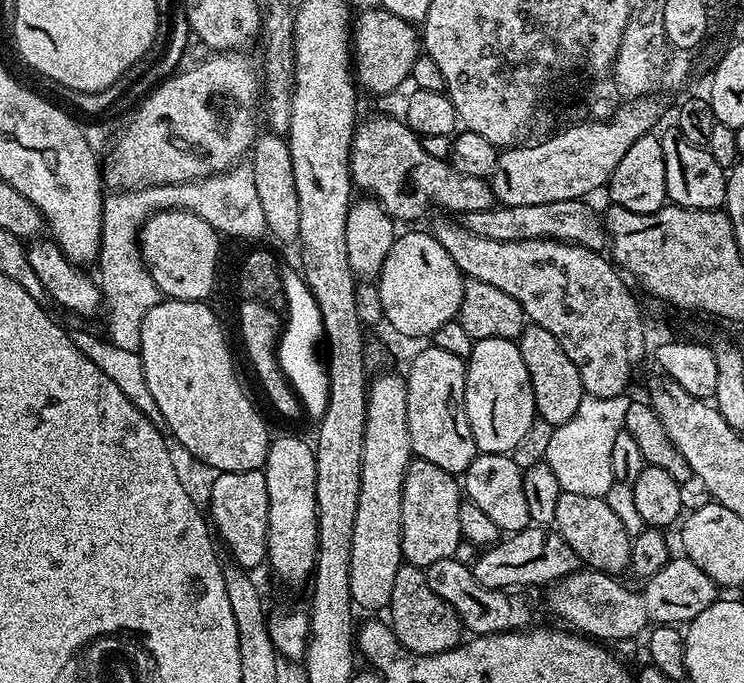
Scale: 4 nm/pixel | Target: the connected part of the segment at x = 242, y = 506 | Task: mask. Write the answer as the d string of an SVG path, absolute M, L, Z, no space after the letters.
M261 469L219 473L213 479L206 512L215 535L219 539L221 536L228 547L227 555L232 556L241 567L255 570L259 564L263 565L267 561L270 494L266 494L266 478Z

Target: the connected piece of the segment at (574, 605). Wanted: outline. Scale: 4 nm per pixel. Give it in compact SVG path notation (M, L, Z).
M685 556L671 557L658 572L649 577L640 592L634 592L626 588L615 575L600 572L596 569L580 568L568 576L564 576L560 581L555 582L548 589L546 598L549 608L562 620L568 622L571 629L582 633L598 642L614 642L626 640L641 634L651 626L661 624L671 624L678 626L687 624L697 617L706 607L710 606L719 597L720 590L718 585L710 579L708 574L703 573L694 562Z

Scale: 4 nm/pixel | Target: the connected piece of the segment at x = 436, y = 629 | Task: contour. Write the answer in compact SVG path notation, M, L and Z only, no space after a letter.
M401 563L397 576L394 578L394 587L390 594L390 602L386 609L387 615L392 615L390 619L390 632L396 640L401 644L405 653L414 656L429 656L430 654L442 654L451 648L457 648L462 643L462 634L465 635L466 629L462 621L458 618L458 614L454 614L454 610L446 602L442 602L442 598L438 598L438 594L434 594L434 590L430 590L430 582L426 582L426 574L424 569L409 564Z

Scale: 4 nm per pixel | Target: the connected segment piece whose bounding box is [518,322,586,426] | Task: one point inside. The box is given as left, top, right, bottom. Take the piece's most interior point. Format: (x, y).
(557, 389)

